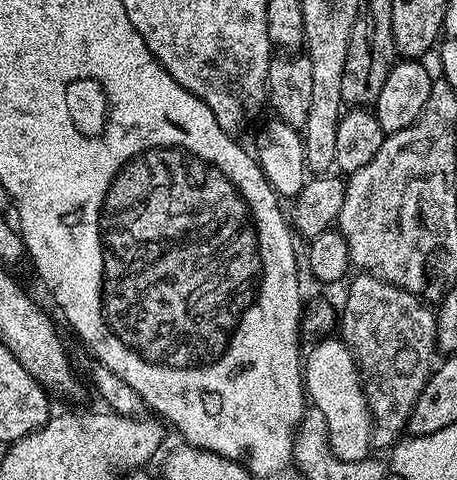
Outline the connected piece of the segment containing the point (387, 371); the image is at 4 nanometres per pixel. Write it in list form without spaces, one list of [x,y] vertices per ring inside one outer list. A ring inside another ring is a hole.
[[[366,271],[355,276],[348,281],[349,293],[345,296],[345,305],[339,308],[339,336],[348,348],[352,348],[353,361],[357,363],[357,371],[361,373],[361,383],[369,403],[369,413],[373,415],[372,447],[389,450],[402,439],[411,410],[423,386],[429,381],[429,373],[435,367],[433,354],[438,351],[437,313],[418,293],[408,292],[405,288],[395,286],[384,280],[382,276],[374,276],[372,272]]]

